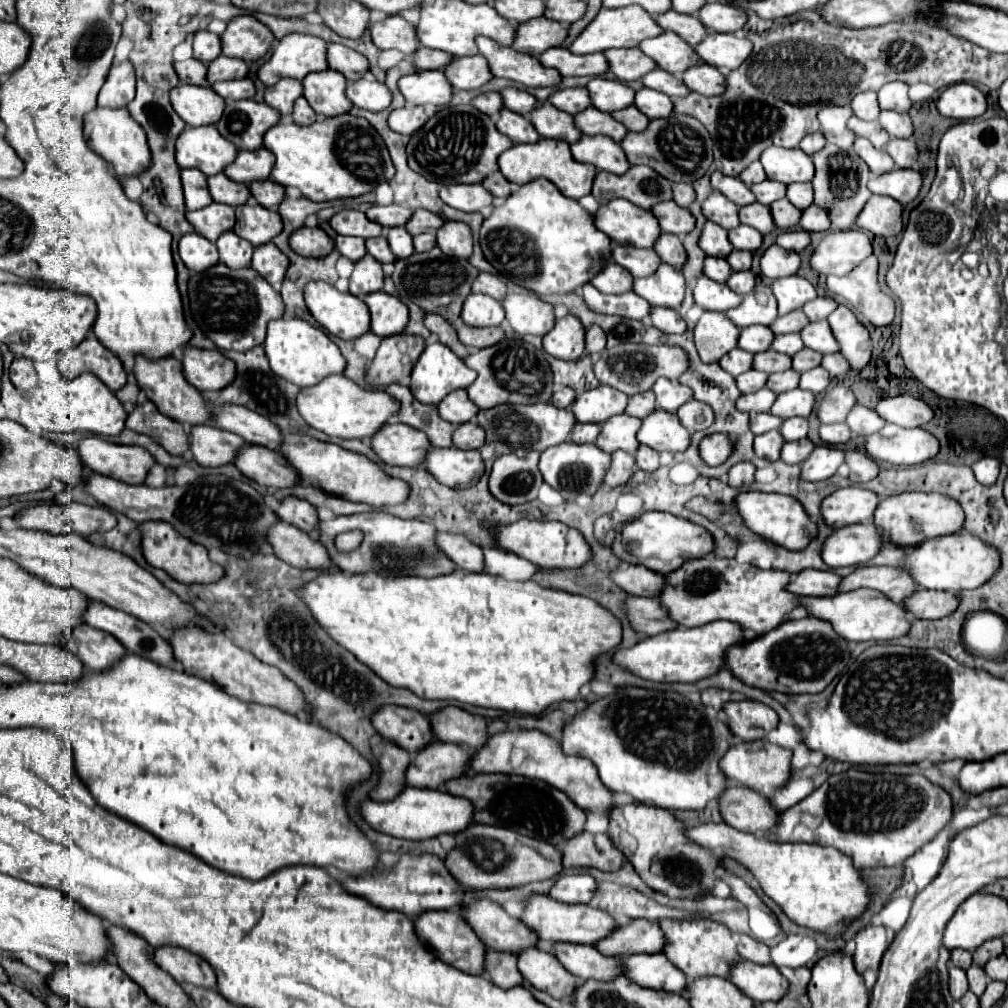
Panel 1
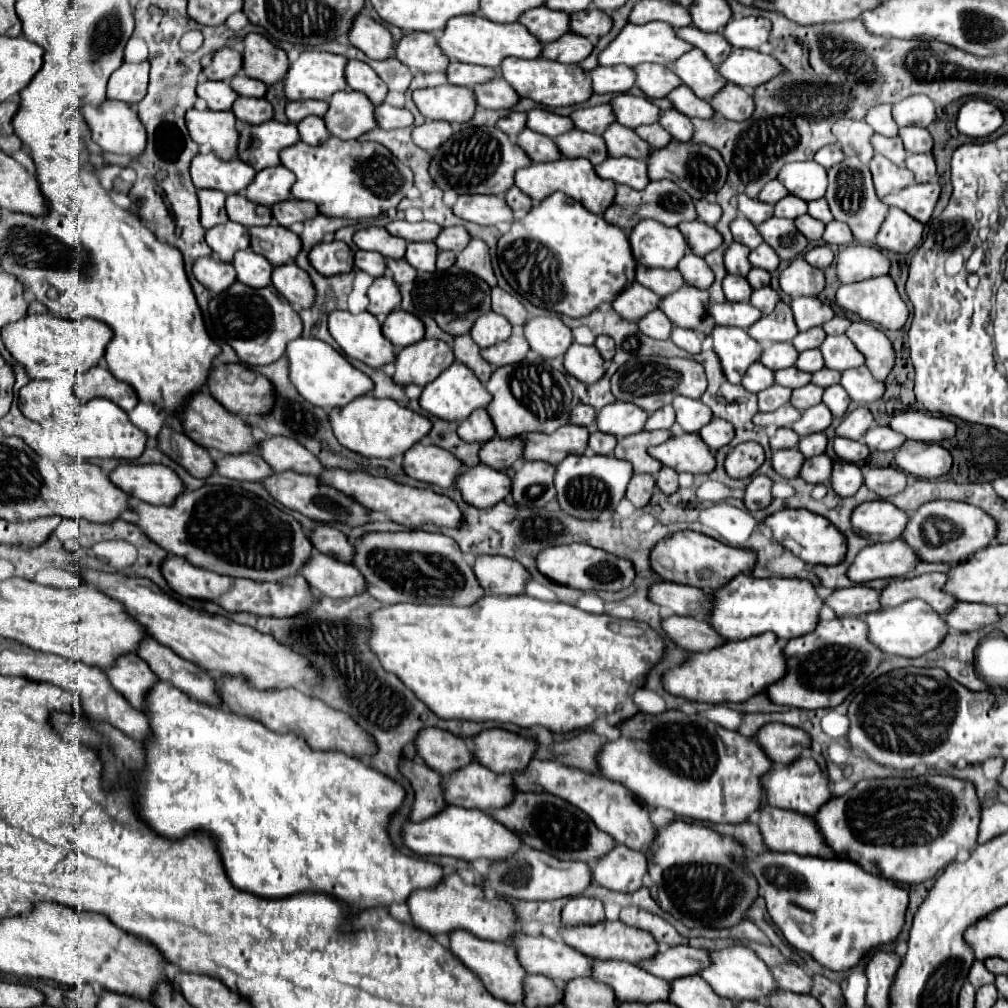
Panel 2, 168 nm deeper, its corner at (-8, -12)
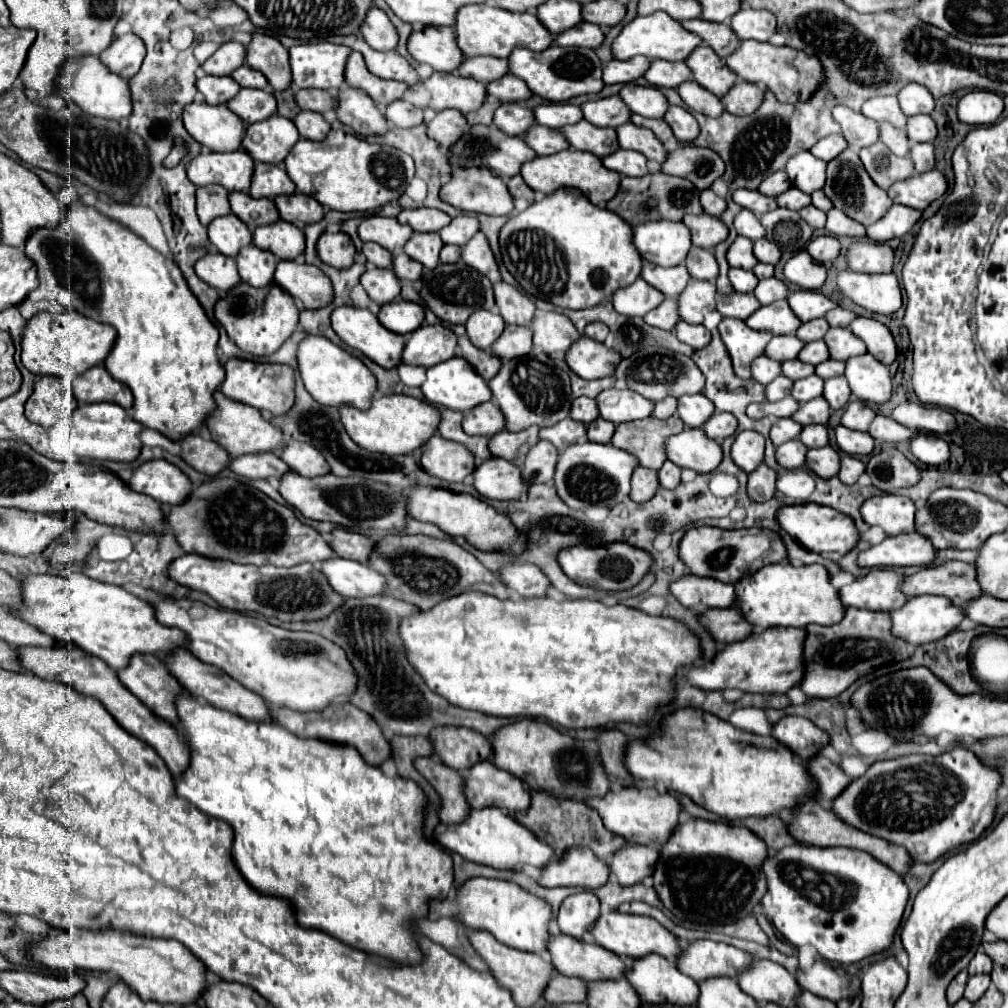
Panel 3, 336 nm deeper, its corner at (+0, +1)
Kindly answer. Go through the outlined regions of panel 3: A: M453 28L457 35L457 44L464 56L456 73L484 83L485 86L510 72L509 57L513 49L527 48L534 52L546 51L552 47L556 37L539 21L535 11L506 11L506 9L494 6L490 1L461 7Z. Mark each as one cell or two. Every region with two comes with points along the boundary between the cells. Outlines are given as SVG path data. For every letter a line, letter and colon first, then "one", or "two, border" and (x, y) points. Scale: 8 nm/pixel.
A: two, border (464, 57), (489, 55), (508, 58)

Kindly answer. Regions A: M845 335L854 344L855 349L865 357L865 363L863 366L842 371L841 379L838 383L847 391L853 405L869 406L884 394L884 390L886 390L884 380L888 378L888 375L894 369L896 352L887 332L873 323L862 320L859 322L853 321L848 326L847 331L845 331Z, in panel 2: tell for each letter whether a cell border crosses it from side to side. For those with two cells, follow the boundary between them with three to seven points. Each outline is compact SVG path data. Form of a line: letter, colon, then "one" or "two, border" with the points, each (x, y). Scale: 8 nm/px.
A: two, border (864, 365), (878, 381), (883, 382)

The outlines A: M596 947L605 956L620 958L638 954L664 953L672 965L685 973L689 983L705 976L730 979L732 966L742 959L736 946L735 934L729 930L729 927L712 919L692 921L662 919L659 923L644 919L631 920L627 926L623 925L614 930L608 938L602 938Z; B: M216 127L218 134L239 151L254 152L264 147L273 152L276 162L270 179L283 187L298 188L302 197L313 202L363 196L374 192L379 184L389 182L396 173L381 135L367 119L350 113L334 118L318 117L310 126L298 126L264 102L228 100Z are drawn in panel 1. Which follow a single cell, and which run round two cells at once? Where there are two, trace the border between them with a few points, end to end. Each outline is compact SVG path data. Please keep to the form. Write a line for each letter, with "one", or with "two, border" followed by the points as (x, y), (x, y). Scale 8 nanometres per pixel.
A: two, border (659, 923), (666, 941), (664, 952)
B: two, border (283, 119), (264, 134), (264, 146)

